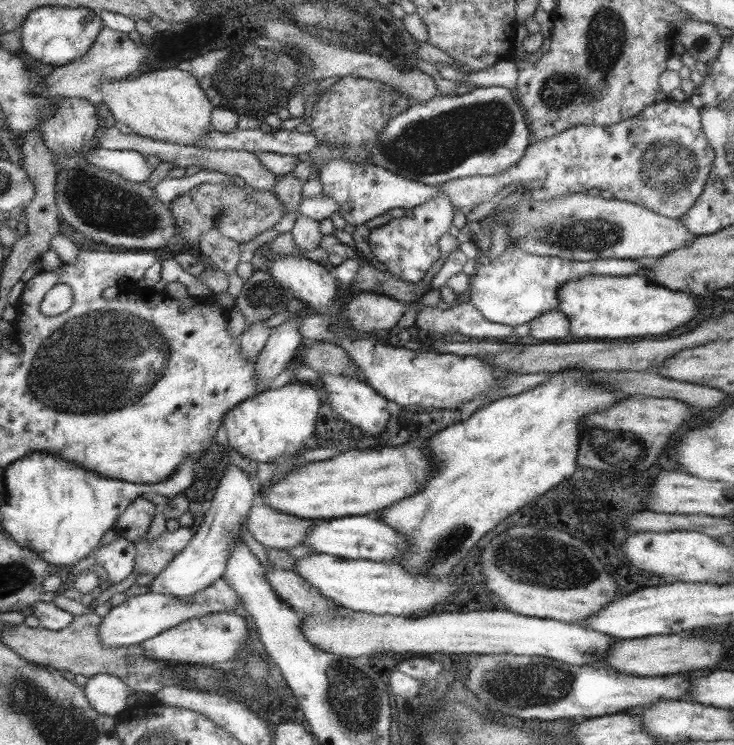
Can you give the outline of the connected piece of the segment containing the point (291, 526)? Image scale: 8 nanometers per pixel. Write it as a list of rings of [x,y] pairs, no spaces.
[[[256,502],[253,506],[249,507],[247,519],[245,519],[245,527],[249,534],[265,548],[283,551],[295,545],[305,544],[305,535],[307,535],[309,527],[315,521],[317,519],[303,519],[286,513],[275,512],[273,508]]]

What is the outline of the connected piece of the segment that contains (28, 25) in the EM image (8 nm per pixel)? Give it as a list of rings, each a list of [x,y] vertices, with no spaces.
[[[51,6],[51,8],[37,8],[27,16],[21,24],[21,50],[39,60],[41,65],[50,64],[52,67],[63,66],[85,55],[99,31],[103,30],[103,20],[99,14],[89,8],[69,8],[69,6]]]

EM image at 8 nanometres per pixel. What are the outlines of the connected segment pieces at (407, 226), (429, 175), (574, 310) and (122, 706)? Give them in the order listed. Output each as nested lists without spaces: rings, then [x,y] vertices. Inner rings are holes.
[[[437,191],[427,202],[414,206],[411,217],[400,215],[400,218],[389,219],[385,224],[374,227],[367,238],[371,254],[391,275],[394,274],[404,282],[421,282],[431,264],[440,257],[437,240],[451,224],[451,208],[449,199]]]
[[[501,86],[475,88],[471,92],[458,95],[437,95],[423,104],[412,103],[405,112],[393,116],[386,128],[379,132],[375,142],[365,144],[367,162],[385,168],[397,176],[407,177],[427,186],[437,186],[453,179],[467,176],[495,176],[518,163],[529,147],[531,134],[523,120],[523,110],[519,110],[511,92]]]
[[[643,275],[627,276],[583,276],[583,279],[570,281],[559,290],[560,304],[557,309],[567,318],[571,336],[579,338],[593,338],[593,340],[613,340],[613,338],[643,338],[643,336],[657,336],[663,332],[671,332],[673,328],[683,330],[689,320],[701,310],[701,304],[685,294],[685,292],[673,292],[661,286],[651,284]]]
[[[111,674],[88,677],[83,686],[83,692],[95,712],[114,718],[127,710],[126,698],[129,694],[134,695],[136,700],[143,695],[141,692],[127,688],[127,684],[123,680],[119,680],[117,676],[111,676]]]

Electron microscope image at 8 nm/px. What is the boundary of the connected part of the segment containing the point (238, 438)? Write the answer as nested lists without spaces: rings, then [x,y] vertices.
[[[299,382],[284,383],[277,389],[265,389],[253,398],[243,400],[237,408],[231,408],[223,416],[221,425],[225,429],[228,445],[255,462],[269,462],[281,454],[293,456],[307,450],[305,440],[314,436],[313,424],[321,401],[313,386],[299,386]]]

